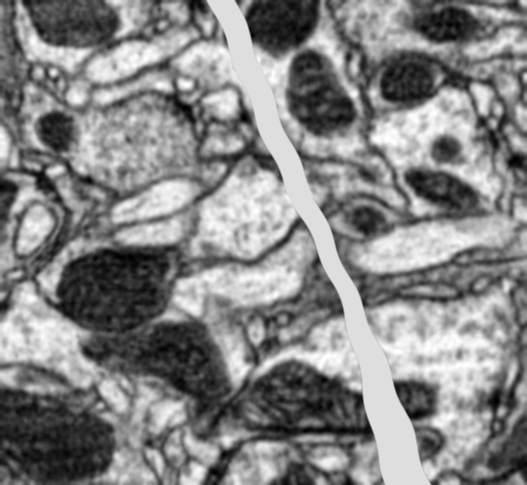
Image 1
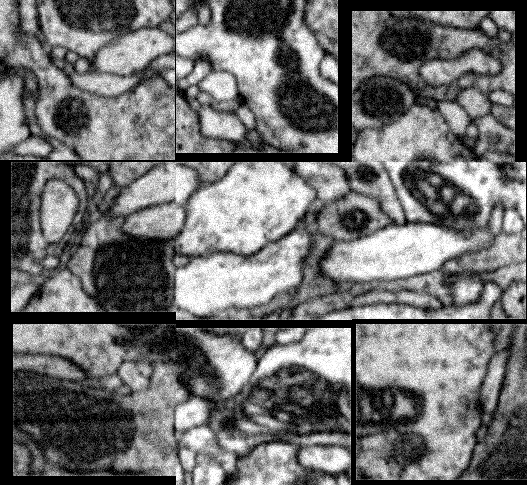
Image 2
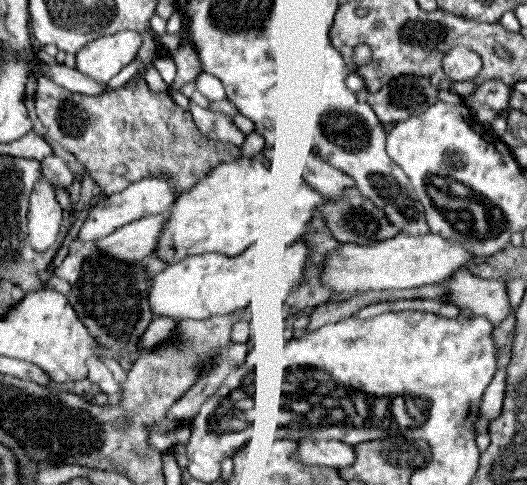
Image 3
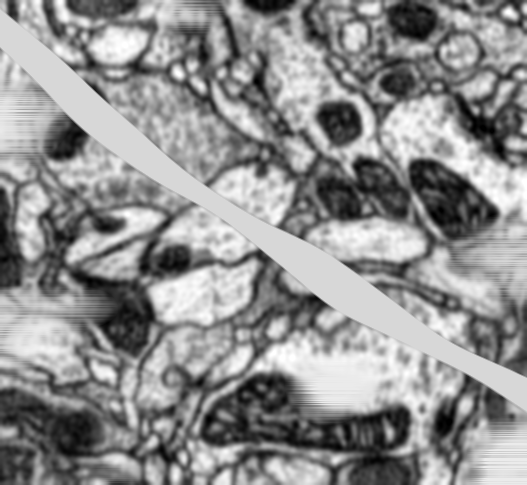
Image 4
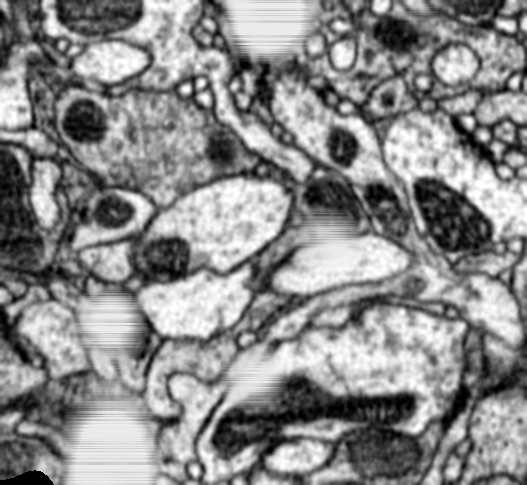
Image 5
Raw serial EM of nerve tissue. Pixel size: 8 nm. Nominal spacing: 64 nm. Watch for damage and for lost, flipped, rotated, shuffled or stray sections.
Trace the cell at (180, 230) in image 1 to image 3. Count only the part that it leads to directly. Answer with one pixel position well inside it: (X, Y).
(137, 242)

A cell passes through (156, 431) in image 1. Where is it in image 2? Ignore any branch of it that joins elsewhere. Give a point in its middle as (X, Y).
(195, 414)

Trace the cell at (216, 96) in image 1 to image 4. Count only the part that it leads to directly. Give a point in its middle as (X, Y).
(241, 72)

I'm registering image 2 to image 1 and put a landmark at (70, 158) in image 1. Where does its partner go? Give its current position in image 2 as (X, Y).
(77, 143)

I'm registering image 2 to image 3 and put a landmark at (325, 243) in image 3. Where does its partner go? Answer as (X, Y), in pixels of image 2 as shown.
(311, 237)

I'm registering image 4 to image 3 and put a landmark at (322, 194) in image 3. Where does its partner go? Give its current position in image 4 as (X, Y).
(310, 180)

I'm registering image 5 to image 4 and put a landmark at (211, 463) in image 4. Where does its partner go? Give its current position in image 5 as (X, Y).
(225, 473)

